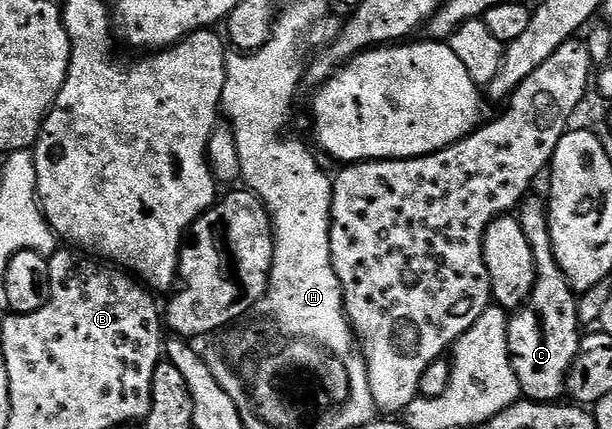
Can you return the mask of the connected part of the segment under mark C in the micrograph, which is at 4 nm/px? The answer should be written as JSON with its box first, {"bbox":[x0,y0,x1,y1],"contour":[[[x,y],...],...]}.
{"bbox":[508,196,582,402],"contour":[[[529,196],[520,203],[518,217],[536,261],[536,283],[523,306],[508,320],[508,351],[520,393],[529,402],[554,402],[565,393],[568,370],[580,347],[582,329],[576,315],[577,291],[564,278],[552,251],[545,199]]]}

